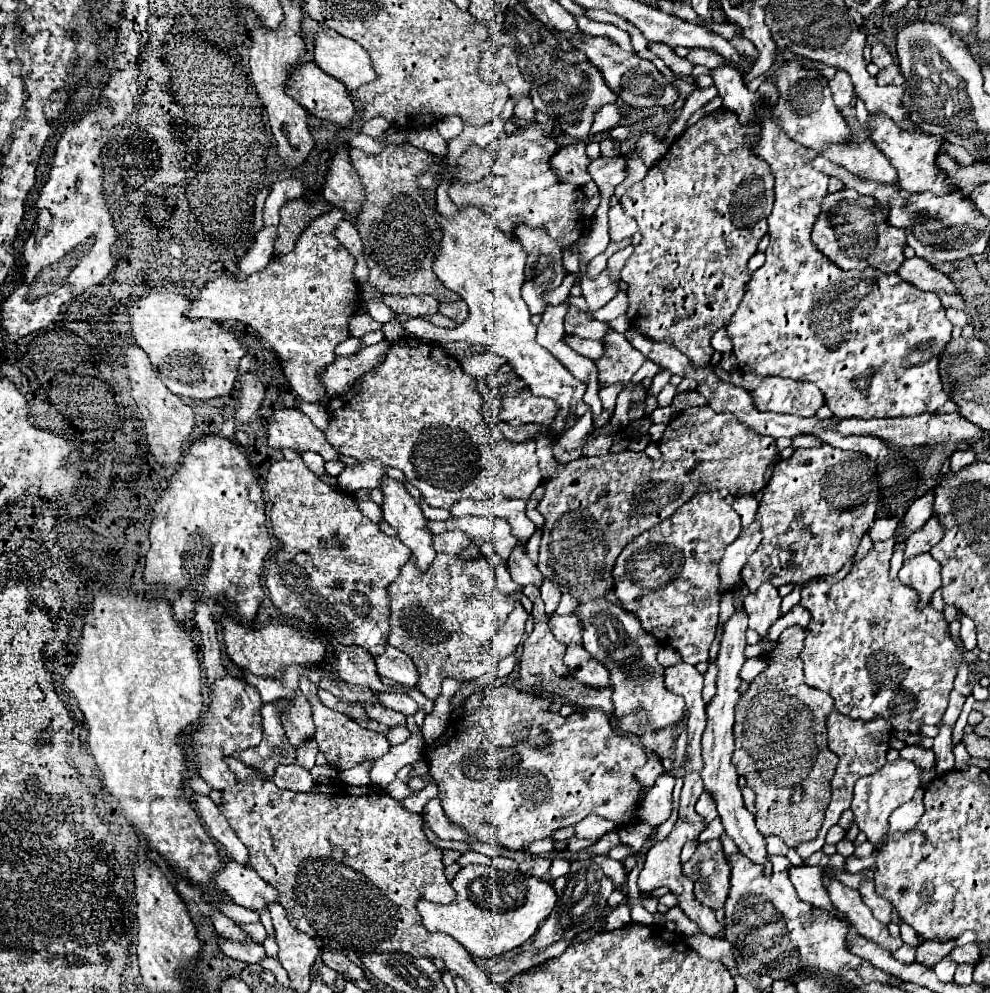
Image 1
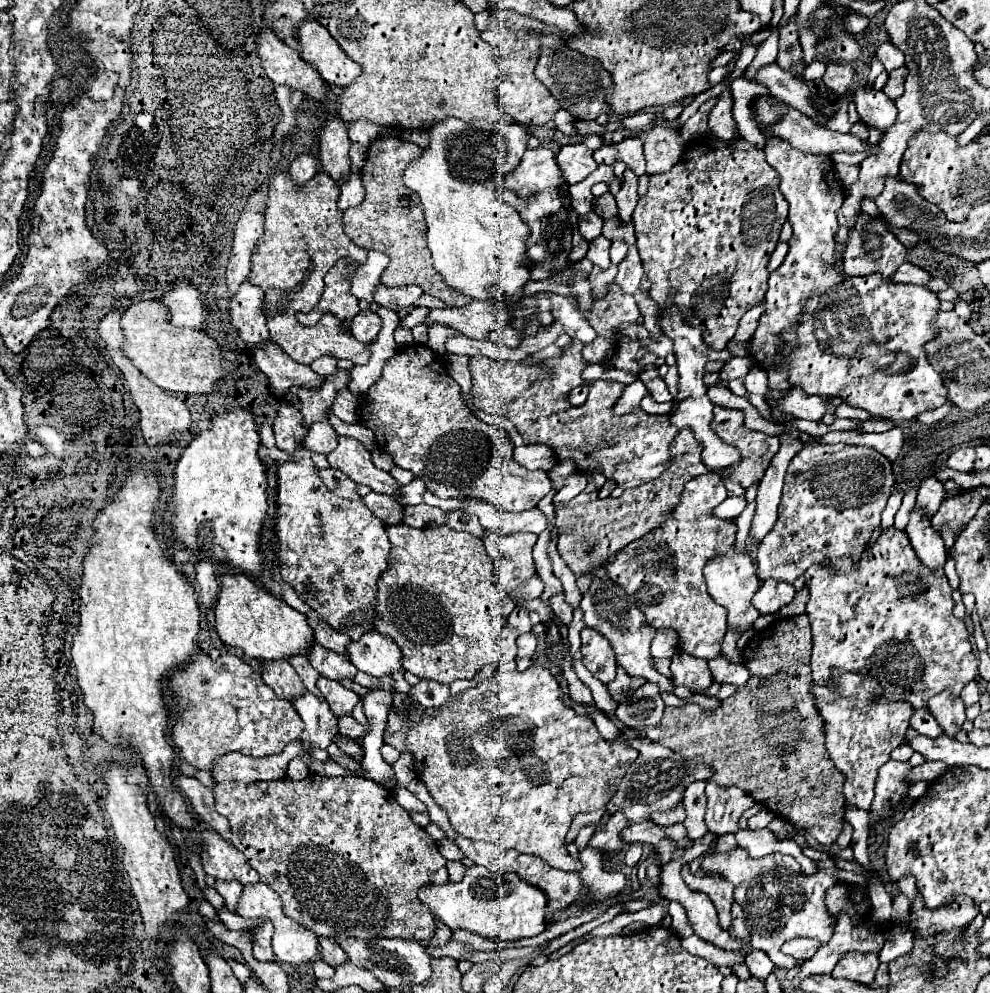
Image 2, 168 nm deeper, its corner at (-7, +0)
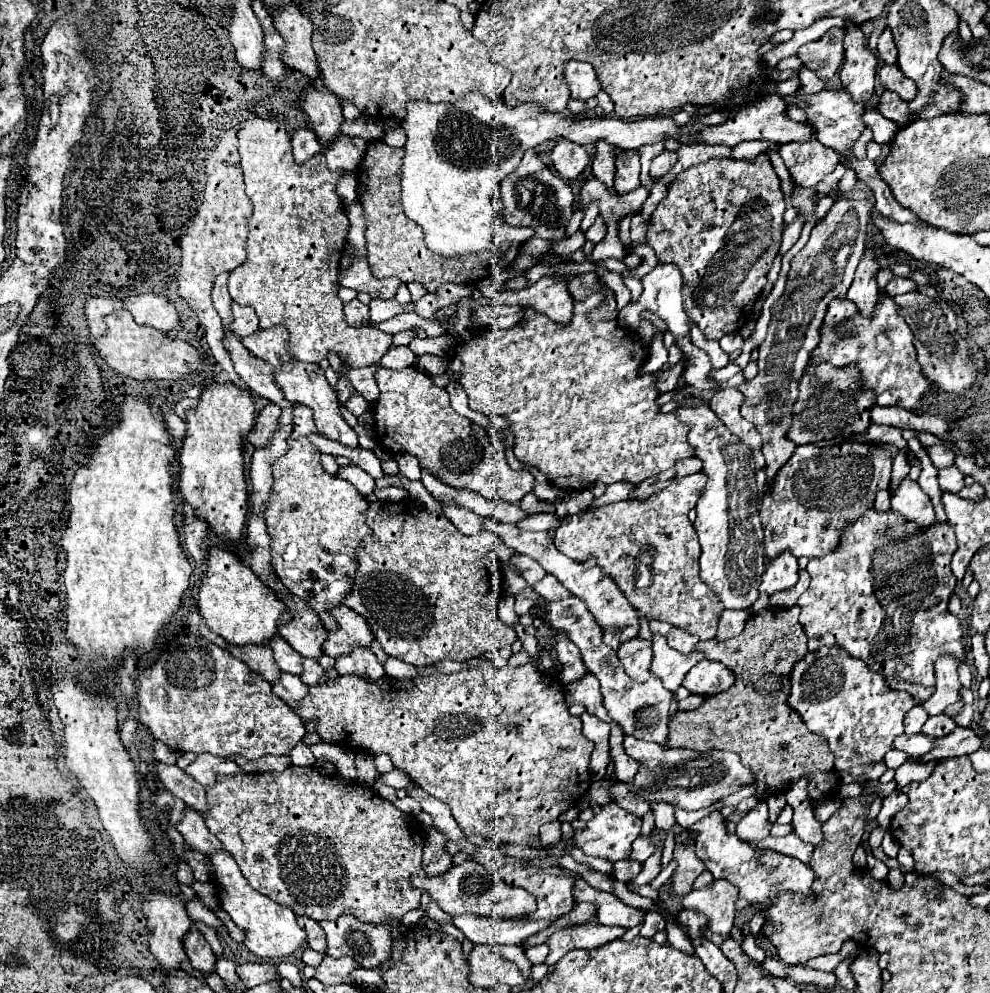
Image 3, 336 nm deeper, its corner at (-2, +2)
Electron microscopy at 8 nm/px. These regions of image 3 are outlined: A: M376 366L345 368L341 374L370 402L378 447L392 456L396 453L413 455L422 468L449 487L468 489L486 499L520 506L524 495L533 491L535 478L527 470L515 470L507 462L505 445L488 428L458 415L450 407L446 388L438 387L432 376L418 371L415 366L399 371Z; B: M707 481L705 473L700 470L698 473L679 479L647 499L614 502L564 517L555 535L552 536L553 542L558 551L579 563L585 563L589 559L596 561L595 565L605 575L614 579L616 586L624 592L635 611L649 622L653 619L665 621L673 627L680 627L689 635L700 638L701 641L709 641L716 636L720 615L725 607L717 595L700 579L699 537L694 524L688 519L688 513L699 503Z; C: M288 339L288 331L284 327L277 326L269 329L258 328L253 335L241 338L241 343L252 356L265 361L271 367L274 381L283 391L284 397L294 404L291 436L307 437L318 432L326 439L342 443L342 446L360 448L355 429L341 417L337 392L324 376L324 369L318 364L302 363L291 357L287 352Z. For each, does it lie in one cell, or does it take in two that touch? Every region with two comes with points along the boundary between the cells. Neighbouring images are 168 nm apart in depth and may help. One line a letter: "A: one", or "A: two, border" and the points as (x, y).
A: two, border (378, 367), (374, 372), (374, 380), (379, 392), (371, 404)
B: one
C: two, border (294, 404), (296, 402), (303, 403), (312, 412), (317, 431)

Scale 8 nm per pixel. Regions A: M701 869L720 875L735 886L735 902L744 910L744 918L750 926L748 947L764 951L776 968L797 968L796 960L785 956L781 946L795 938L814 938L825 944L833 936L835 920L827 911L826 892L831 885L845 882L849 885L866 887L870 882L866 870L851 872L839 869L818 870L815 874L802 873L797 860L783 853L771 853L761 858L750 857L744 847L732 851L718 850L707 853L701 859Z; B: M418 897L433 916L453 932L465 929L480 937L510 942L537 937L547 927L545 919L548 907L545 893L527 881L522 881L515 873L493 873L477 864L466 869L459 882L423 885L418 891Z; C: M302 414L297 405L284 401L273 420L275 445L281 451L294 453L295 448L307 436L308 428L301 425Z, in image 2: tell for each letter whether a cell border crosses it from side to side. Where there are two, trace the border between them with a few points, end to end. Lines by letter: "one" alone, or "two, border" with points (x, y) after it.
A: one
B: one
C: one

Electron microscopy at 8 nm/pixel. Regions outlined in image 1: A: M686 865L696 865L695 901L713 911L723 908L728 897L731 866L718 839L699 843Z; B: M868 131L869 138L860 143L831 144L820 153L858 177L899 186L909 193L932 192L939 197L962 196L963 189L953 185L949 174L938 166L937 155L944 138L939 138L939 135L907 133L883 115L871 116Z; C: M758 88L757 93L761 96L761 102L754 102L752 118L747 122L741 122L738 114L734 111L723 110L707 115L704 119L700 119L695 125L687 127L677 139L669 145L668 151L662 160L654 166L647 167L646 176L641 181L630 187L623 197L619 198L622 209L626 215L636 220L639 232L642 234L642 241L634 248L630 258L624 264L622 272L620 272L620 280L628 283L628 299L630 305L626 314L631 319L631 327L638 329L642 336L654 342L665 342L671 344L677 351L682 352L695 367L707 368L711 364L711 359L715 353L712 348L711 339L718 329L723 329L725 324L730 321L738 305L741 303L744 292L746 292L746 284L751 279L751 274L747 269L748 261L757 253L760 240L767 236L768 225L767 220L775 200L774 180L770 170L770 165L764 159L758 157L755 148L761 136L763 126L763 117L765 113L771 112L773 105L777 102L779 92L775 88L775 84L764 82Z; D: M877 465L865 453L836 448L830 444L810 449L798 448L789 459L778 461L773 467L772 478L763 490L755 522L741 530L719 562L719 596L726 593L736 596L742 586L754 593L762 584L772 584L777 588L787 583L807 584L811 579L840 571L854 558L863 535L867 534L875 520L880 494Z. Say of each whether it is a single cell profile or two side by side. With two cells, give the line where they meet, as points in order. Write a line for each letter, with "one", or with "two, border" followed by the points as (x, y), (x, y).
A: one
B: two, border (870, 138), (873, 144), (895, 168), (899, 185)
C: one
D: two, border (755, 522), (758, 524), (761, 540), (741, 569), (740, 581), (742, 585)

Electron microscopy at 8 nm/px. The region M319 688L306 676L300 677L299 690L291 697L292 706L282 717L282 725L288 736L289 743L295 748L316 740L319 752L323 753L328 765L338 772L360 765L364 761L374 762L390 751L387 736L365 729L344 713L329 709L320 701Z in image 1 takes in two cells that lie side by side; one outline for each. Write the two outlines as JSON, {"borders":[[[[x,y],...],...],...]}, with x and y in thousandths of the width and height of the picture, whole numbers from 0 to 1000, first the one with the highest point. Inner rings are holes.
{"borders":[[[[309,681],[303,682],[302,696],[312,706],[317,730],[319,731],[317,745],[319,745],[322,757],[328,760],[329,766],[331,766],[330,769],[333,772],[343,777],[347,776],[347,774],[354,774],[359,770],[364,770],[368,766],[378,767],[393,758],[395,750],[392,747],[391,741],[388,741],[386,738],[373,736],[351,720],[347,720],[347,718],[329,712],[323,706],[321,691],[313,687]]],[[[302,695],[299,700],[294,702],[294,706],[296,709],[285,722],[285,730],[292,748],[298,753],[304,753],[304,751],[317,745],[319,731],[312,706]]]]}

